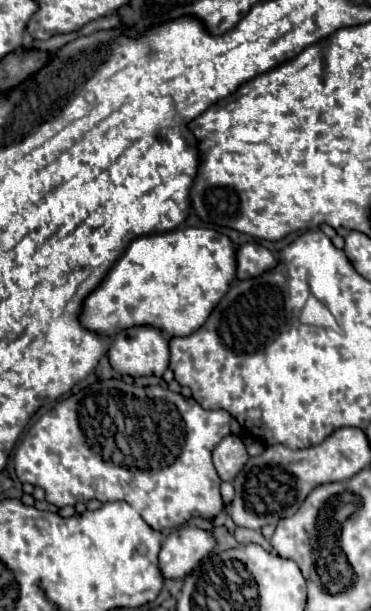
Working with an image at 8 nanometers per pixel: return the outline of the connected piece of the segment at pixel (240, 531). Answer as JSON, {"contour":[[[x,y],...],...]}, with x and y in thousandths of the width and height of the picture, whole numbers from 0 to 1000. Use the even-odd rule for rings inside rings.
{"contour":[[[639,863],[639,866],[633,866],[633,882],[639,882],[644,889],[693,889],[693,892],[714,892],[714,899],[730,902],[730,892],[725,892],[725,885],[704,876],[704,869]]]}

